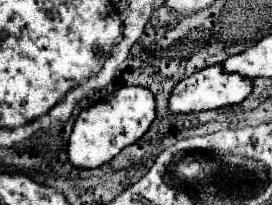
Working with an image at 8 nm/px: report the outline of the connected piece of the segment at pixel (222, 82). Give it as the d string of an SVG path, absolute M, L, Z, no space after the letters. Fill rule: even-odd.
M216 63L206 69L200 69L198 73L186 77L174 87L170 95L170 111L192 113L192 111L208 111L208 109L220 109L226 105L242 103L250 95L252 85L254 81L250 81L250 77L238 77L238 73L222 73L222 65Z

